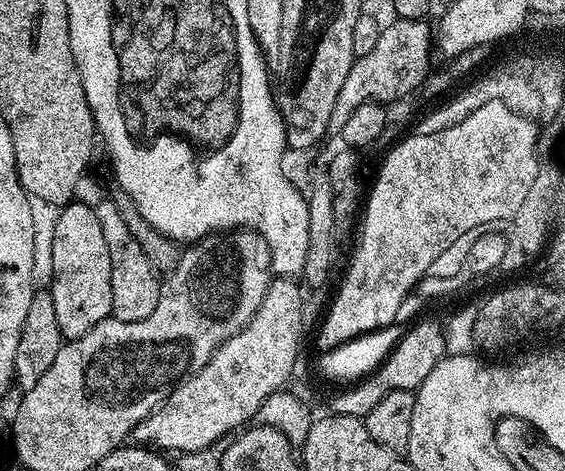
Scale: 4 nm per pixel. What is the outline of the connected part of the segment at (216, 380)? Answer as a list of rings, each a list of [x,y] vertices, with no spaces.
[[[293,278],[270,279],[267,294],[259,310],[255,310],[255,318],[251,318],[239,334],[227,338],[203,370],[186,378],[164,404],[160,404],[146,420],[140,420],[133,428],[132,439],[141,446],[184,454],[209,448],[216,440],[226,439],[244,429],[267,398],[288,385],[285,383],[297,364],[301,331],[305,328],[302,285],[297,283]]]

